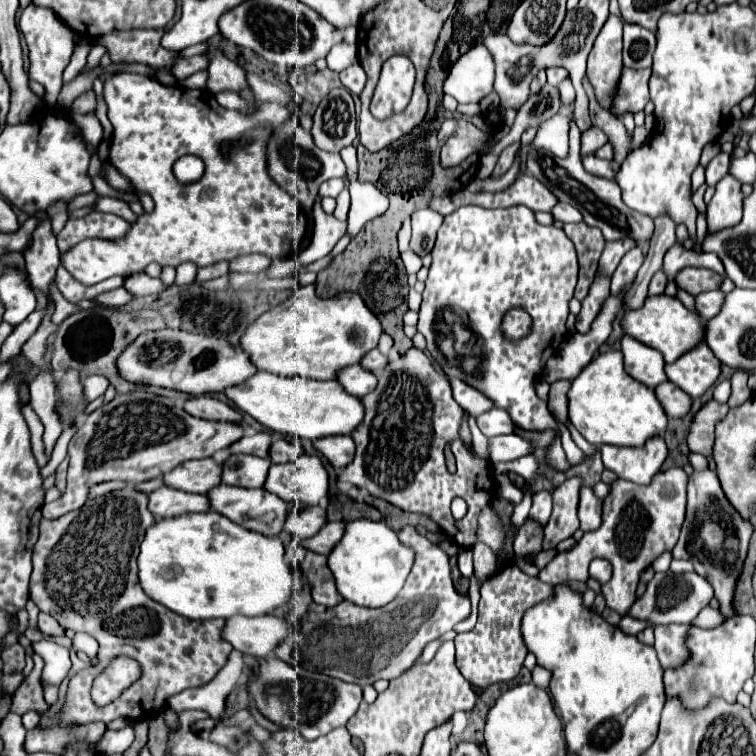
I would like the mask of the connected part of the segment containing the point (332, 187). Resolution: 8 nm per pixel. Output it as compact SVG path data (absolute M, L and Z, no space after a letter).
M332 178L332 180L326 180L326 182L320 186L320 192L318 192L318 194L320 194L322 198L324 198L324 196L336 198L336 196L342 192L344 184L346 184L344 178Z

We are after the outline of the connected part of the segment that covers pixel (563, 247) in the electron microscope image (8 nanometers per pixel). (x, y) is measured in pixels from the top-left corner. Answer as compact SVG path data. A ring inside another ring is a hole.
M468 204L448 214L438 230L438 240L432 250L432 266L426 278L426 290L418 320L418 332L424 334L428 352L448 378L460 378L468 386L482 392L488 400L496 404L496 408L502 408L512 416L514 426L528 432L544 432L544 430L556 432L556 438L546 448L546 464L552 470L560 472L566 472L570 468L570 462L566 460L566 454L560 444L558 424L548 412L546 402L538 400L534 392L534 382L542 376L546 360L556 354L556 348L560 348L566 336L568 302L574 296L576 280L578 280L576 250L562 228L538 224L534 212L524 206L490 210ZM458 308L462 308L468 314L468 328L472 332L470 336L472 342L468 342L468 348L452 348L452 344L448 344L446 338L438 334L440 314L444 314L446 310L456 312ZM512 308L524 308L532 318L530 334L524 336L524 340L510 340L500 330L504 314Z

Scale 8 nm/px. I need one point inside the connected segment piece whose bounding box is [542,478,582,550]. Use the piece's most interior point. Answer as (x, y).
(563, 523)

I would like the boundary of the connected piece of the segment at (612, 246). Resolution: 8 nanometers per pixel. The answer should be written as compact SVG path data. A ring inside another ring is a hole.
M620 238L620 240L612 240L612 242L606 242L606 248L602 252L602 258L600 258L600 272L604 272L606 276L612 276L612 272L616 270L618 262L622 260L622 256L632 250L634 246L638 246L636 240L632 238Z

